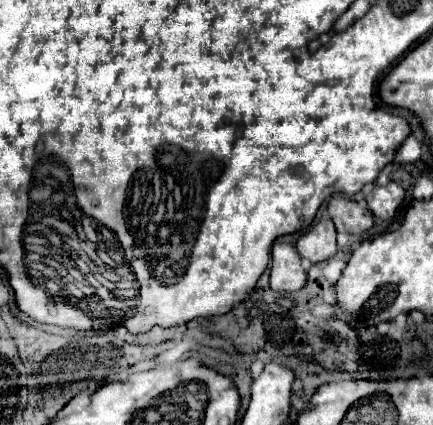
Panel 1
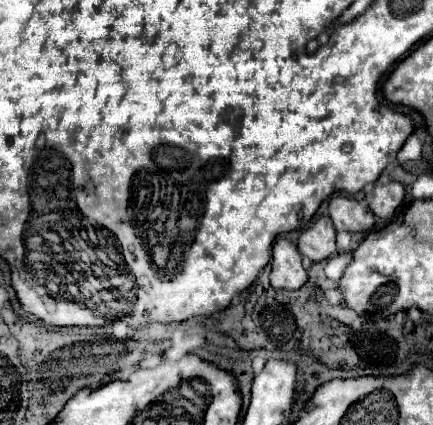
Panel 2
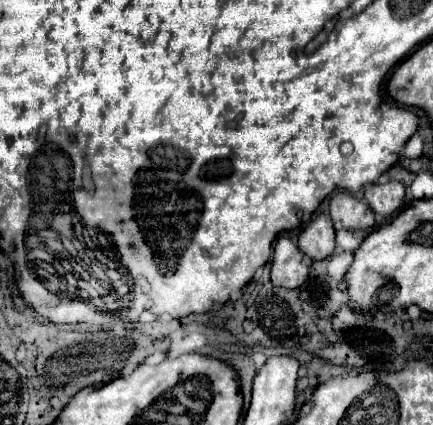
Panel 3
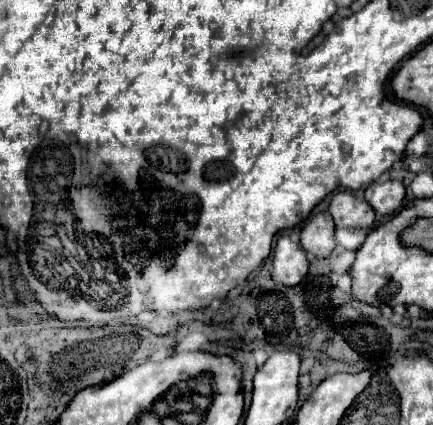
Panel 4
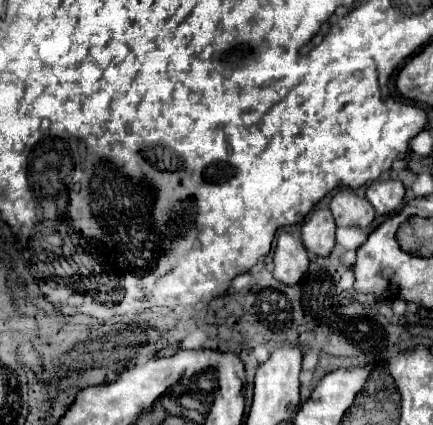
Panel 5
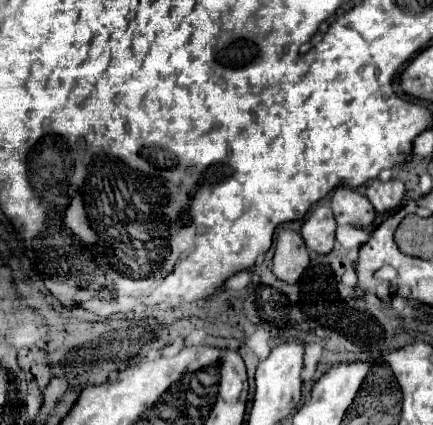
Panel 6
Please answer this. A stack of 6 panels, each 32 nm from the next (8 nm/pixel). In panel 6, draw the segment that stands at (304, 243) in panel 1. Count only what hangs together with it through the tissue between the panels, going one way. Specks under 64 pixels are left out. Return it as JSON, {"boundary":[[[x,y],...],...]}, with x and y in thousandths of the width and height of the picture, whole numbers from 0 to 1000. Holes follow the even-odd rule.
{"boundary":[[[730,485],[702,518],[693,546],[716,588],[758,598],[771,579],[771,546],[776,546],[776,513],[767,489]]]}

